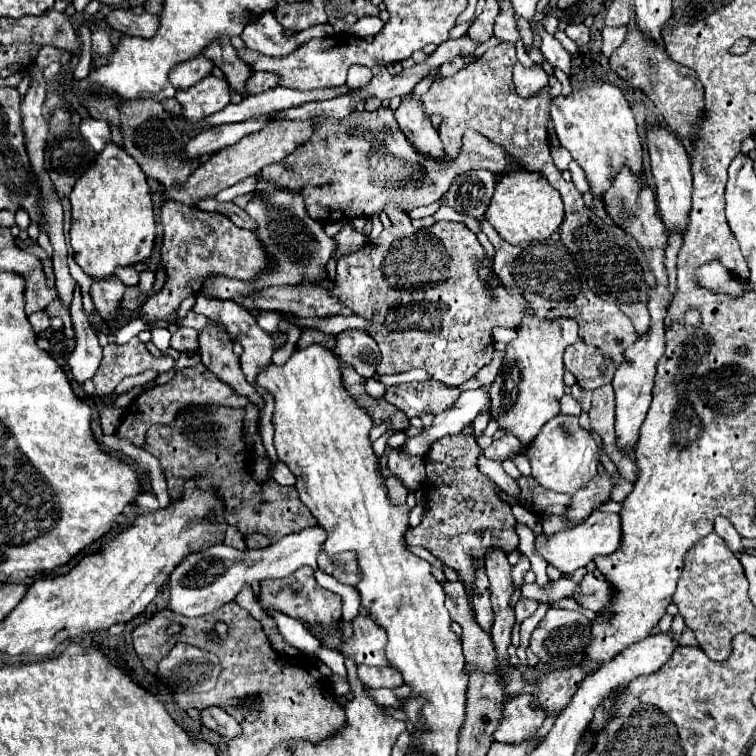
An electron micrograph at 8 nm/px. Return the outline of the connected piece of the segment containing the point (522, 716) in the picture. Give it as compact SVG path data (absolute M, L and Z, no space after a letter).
M524 692L520 696L508 696L504 702L502 710L502 720L494 732L494 742L502 744L520 744L536 734L536 730L544 722L544 712L534 710L532 704L532 694Z

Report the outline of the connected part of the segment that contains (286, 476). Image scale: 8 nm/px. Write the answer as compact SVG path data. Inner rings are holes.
M278 462L274 468L272 468L272 478L280 484L280 486L294 486L296 484L296 478L290 474L290 470Z

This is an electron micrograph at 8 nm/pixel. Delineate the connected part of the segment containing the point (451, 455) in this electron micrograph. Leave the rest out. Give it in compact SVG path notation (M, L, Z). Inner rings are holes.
M448 436L440 438L424 456L426 482L426 510L422 524L406 532L406 544L422 546L430 550L446 566L458 570L468 596L474 584L474 558L484 558L486 550L500 546L510 554L518 546L518 534L514 530L514 516L510 504L498 498L494 482L484 476L476 466L480 448L474 436Z

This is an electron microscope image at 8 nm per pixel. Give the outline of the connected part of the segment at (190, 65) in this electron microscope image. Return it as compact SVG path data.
M198 56L194 60L188 60L188 62L182 62L180 66L176 66L172 72L170 72L170 82L180 90L180 88L190 88L194 86L196 82L200 82L202 78L210 76L212 74L212 68L214 68L214 62L206 56Z

